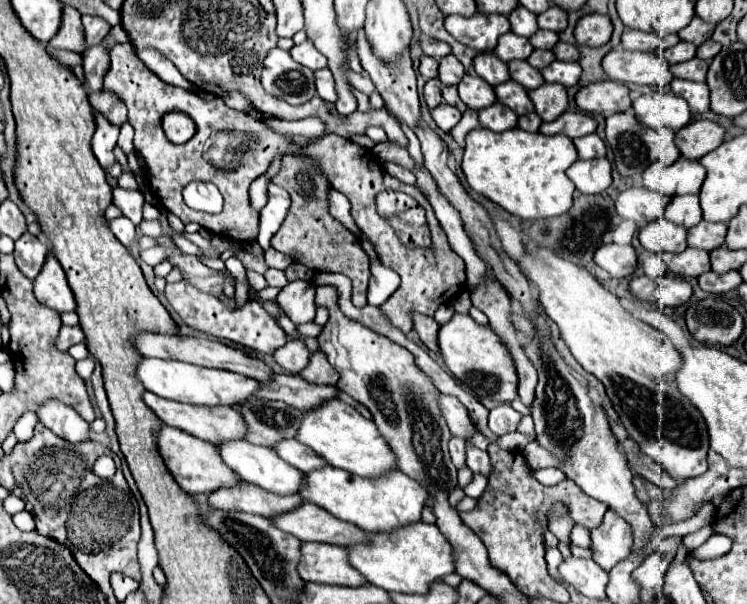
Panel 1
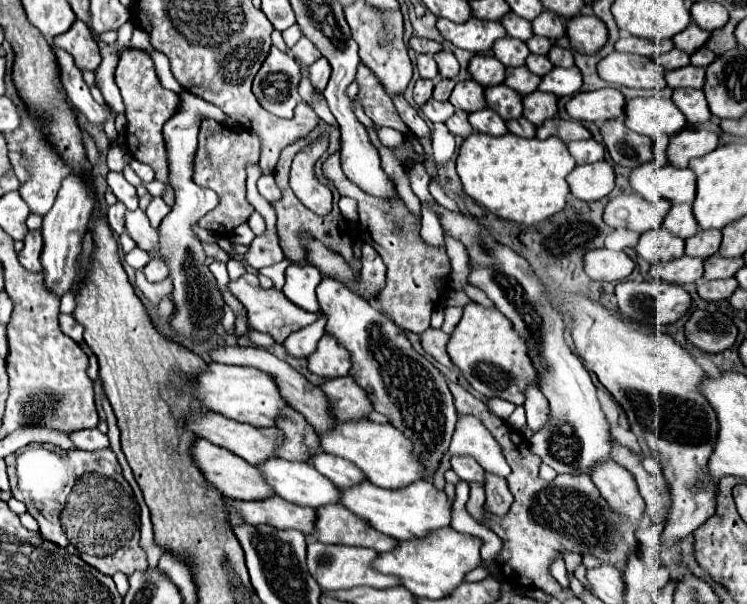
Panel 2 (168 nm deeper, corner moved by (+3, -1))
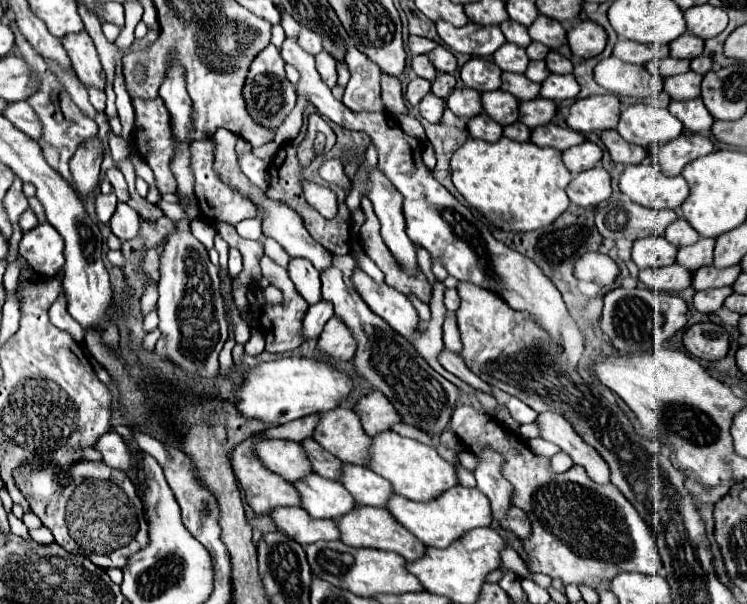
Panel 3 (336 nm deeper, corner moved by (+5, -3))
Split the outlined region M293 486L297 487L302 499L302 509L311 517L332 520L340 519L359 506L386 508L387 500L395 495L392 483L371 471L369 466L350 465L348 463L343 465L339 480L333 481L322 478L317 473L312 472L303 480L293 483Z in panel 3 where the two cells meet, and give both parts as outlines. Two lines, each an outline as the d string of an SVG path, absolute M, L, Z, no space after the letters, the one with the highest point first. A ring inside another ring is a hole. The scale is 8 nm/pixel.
M345 463L339 481L359 506L386 508L387 500L395 495L392 483L371 471L369 466Z
M317 473L308 475L301 481L293 483L293 486L297 487L301 501L301 507L311 517L338 520L343 515L347 515L359 504L354 500L354 496L350 494L350 491L346 490L346 486L342 485L339 480L333 481L330 479L322 478Z

